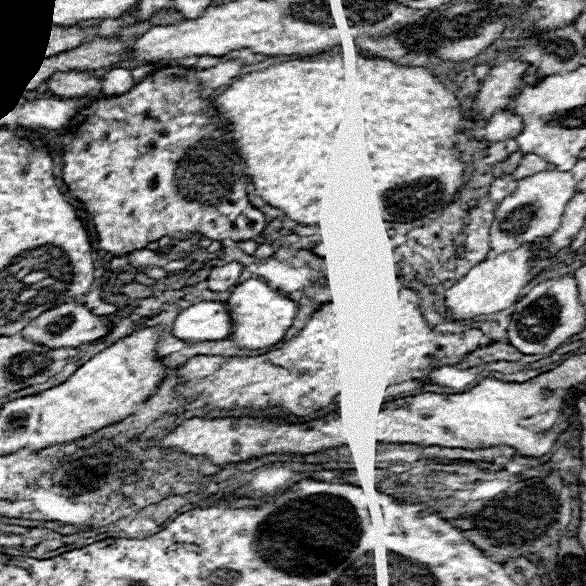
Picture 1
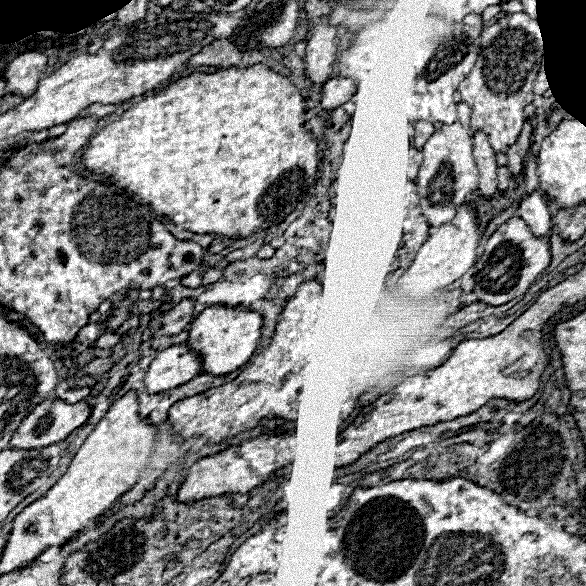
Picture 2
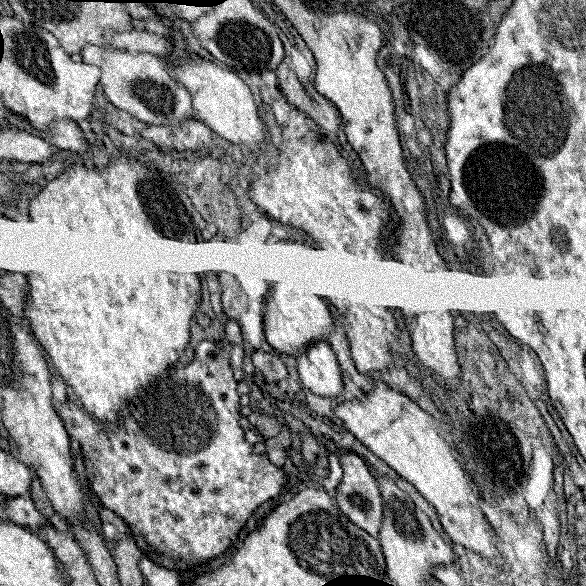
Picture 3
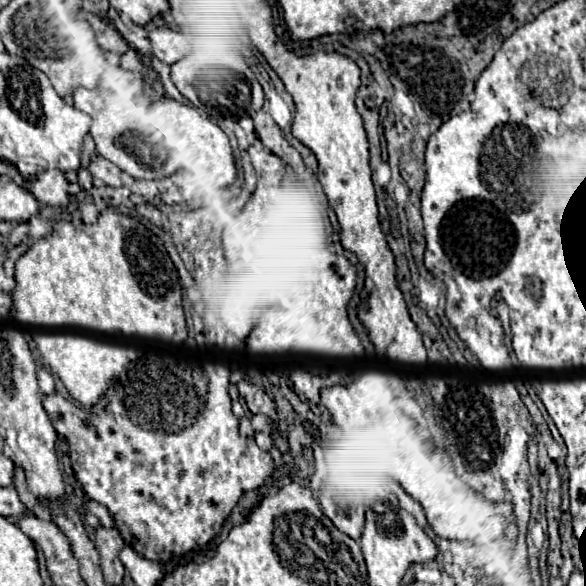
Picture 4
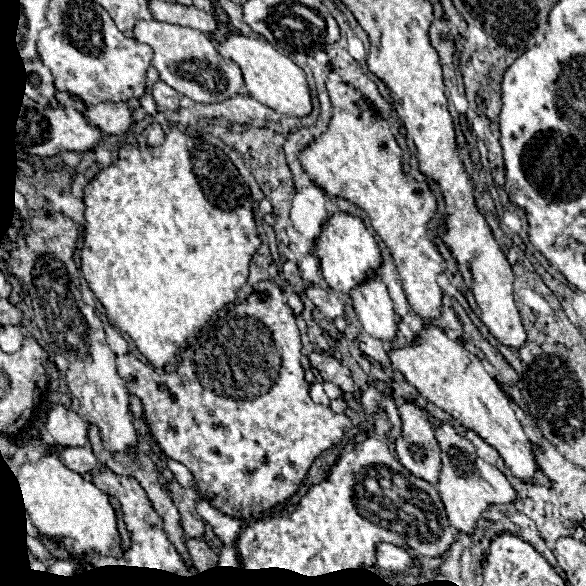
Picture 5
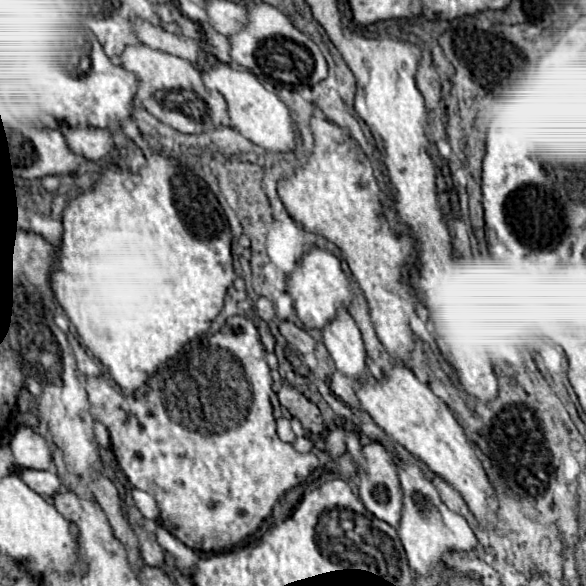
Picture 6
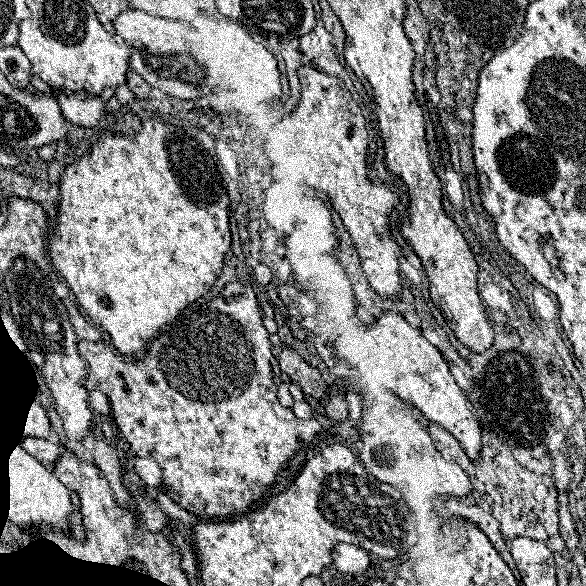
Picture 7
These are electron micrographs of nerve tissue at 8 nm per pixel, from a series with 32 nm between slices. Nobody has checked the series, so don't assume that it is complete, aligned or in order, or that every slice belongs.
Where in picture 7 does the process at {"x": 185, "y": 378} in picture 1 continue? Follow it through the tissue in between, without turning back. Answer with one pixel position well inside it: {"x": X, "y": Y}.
{"x": 324, "y": 140}

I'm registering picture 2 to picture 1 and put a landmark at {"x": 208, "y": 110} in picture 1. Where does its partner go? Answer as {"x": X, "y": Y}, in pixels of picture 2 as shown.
{"x": 75, "y": 173}

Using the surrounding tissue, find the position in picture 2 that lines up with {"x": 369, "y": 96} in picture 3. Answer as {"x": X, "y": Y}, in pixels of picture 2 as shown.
{"x": 456, "y": 393}

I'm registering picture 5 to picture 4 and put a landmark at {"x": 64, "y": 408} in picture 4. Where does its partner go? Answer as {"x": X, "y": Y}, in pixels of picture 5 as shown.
{"x": 138, "y": 371}

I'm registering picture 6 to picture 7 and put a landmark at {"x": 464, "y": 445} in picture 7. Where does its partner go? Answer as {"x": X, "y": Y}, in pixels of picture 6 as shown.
{"x": 468, "y": 497}

